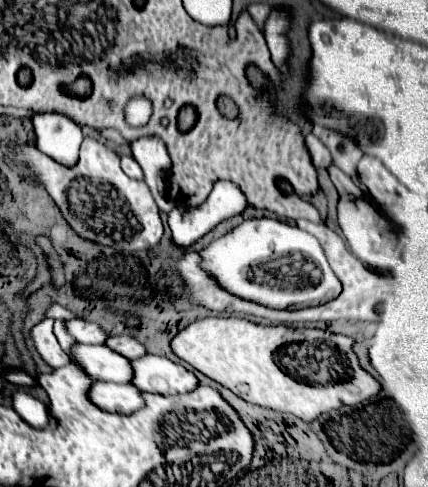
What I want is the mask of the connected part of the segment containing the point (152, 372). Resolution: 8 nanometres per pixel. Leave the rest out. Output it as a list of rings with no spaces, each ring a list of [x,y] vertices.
[[[145,355],[133,361],[133,385],[147,393],[181,395],[199,385],[197,377],[183,365],[161,355]]]

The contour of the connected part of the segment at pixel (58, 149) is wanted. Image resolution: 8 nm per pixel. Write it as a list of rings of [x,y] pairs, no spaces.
[[[37,113],[33,117],[37,149],[63,165],[75,165],[83,143],[81,127],[63,113]]]

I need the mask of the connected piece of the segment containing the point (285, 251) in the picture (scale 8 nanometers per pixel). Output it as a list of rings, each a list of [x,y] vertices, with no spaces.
[[[263,217],[243,221],[199,255],[203,257],[203,267],[213,273],[229,293],[273,309],[313,307],[329,303],[341,293],[341,289],[335,289],[335,273],[331,271],[319,241],[299,227],[277,219]]]

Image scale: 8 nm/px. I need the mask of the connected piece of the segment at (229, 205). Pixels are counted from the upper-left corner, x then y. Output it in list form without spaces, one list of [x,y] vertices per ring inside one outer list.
[[[217,181],[213,185],[211,197],[195,209],[175,207],[169,213],[169,227],[173,231],[173,241],[179,247],[193,245],[199,237],[209,233],[221,221],[241,215],[247,209],[247,197],[233,181]]]

